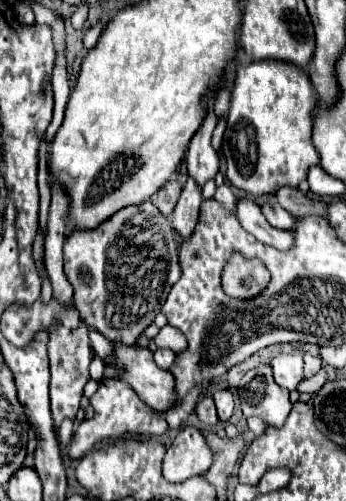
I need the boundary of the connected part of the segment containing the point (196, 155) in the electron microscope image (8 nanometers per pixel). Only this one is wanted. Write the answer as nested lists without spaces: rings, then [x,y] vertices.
[[[210,108],[200,130],[194,134],[190,148],[188,148],[188,156],[186,156],[188,174],[190,174],[190,178],[196,180],[196,184],[200,188],[208,180],[214,180],[214,176],[218,174],[218,154],[210,144],[214,128],[216,128],[216,116],[214,116],[214,110]]]

